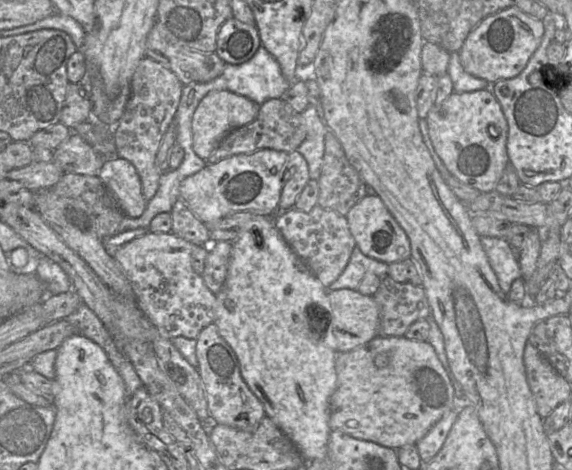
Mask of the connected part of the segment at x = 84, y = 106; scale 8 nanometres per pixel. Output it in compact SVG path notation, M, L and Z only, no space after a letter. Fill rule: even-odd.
M69 82L60 122L71 130L91 117L91 102L81 83Z

